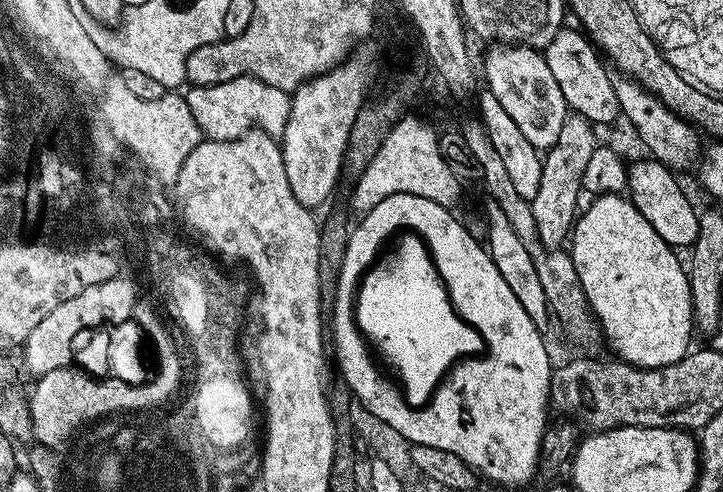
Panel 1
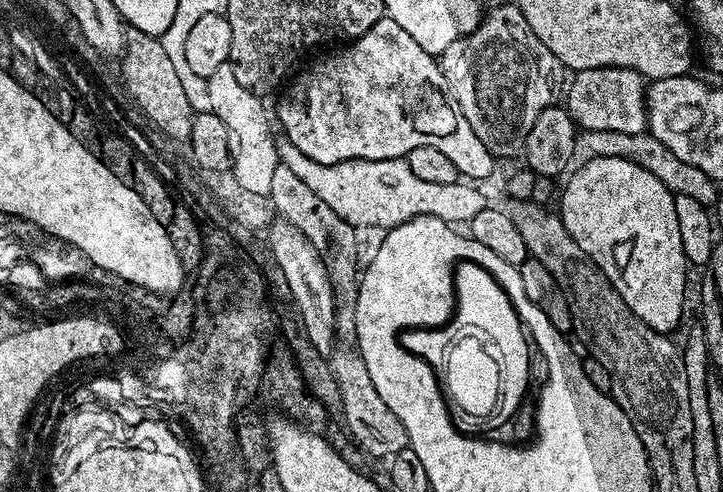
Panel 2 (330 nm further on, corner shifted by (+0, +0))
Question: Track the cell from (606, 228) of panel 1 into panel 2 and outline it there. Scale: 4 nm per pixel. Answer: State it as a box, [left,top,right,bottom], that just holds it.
[559,158,690,333]

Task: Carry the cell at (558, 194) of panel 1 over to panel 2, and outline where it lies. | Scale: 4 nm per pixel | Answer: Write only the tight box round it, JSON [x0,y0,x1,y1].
[566,68,648,134]

